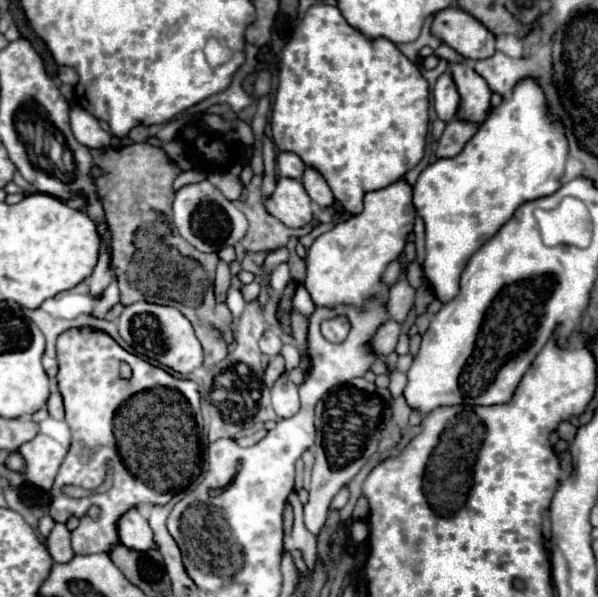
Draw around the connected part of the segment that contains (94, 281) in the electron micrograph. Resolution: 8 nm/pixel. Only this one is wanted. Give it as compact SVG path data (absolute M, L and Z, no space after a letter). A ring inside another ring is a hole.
M101 247L101 255L99 255L99 263L93 271L93 275L89 277L89 287L91 287L91 297L101 295L107 285L111 283L111 267L109 267L109 255L107 251Z

